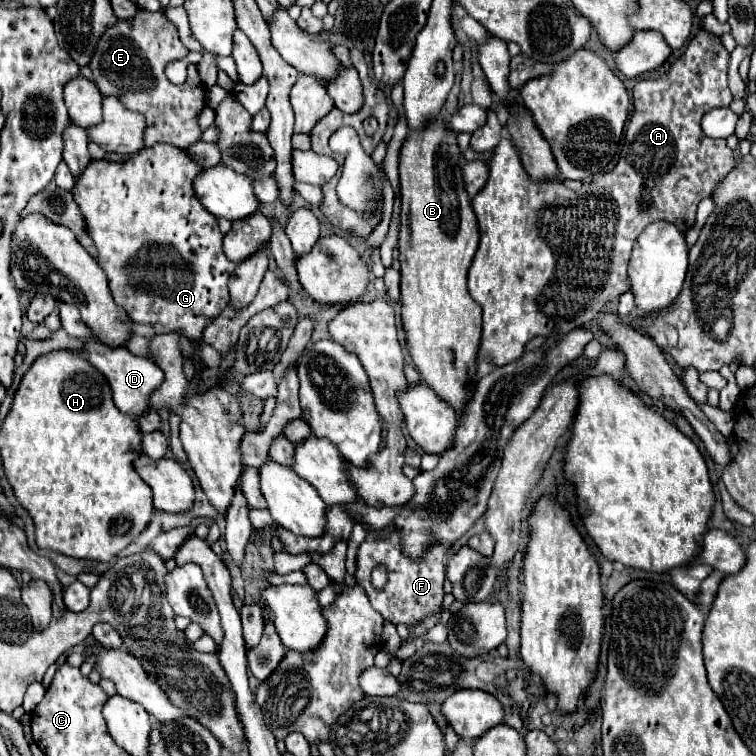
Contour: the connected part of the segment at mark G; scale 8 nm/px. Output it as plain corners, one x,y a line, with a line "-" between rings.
158,143
146,147
122,163
90,161
76,179
74,201
78,203
86,231
98,249
98,265
108,277
114,301
126,309
134,323
152,325
156,333
180,333
192,341
202,337
204,327
228,305
228,279
236,265
224,255
218,219
198,201
194,179
202,167
174,145

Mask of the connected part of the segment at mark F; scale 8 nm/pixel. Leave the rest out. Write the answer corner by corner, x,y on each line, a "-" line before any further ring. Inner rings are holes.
398,529
392,531
392,535
388,539
376,539
376,537
370,535
370,537
366,537
366,541
358,549
356,579
366,589
372,607
378,613
382,613
384,619
394,621
396,625
398,623
416,625
422,619
430,617
434,613
436,605
440,607
440,603
442,603
442,595
444,595
442,585
444,585
444,579
446,579
446,571
444,571
446,551
448,551
448,547
436,543
436,545
432,545
428,549
426,559
414,561
414,559
402,555
402,549
400,549
400,531
-
378,565
384,565
388,569
388,581
382,587
382,591
376,591
372,587
372,583
370,583
372,569
378,567

